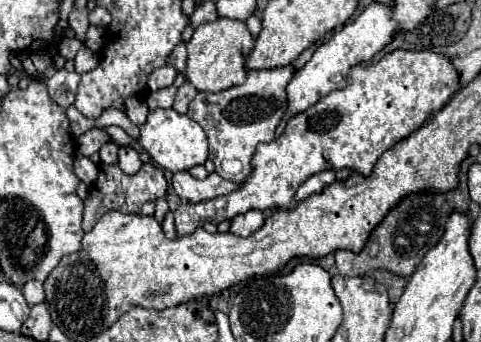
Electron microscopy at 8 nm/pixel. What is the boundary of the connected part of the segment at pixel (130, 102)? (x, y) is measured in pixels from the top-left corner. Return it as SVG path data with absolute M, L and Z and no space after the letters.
M131 96L125 100L124 104L126 106L125 114L134 124L140 126L146 122L149 108L145 100Z

